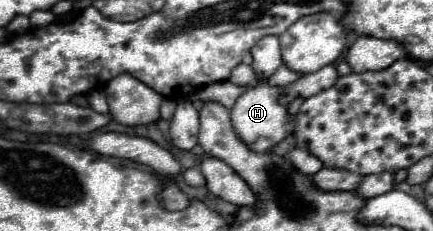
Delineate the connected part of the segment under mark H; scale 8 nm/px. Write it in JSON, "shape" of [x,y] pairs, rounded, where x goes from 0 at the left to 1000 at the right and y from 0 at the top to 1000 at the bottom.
{"shape":[[[603,355],[570,390],[533,468],[533,519],[538,519],[538,563],[547,571],[547,597],[570,623],[575,649],[584,658],[617,658],[626,649],[640,615],[649,615],[658,589],[677,571],[681,511],[663,494],[663,468],[640,442],[649,381],[626,381],[621,364]]]}

